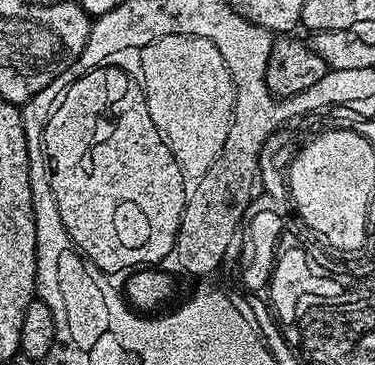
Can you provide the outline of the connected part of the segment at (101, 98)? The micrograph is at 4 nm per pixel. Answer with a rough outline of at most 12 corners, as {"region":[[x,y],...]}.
{"region":[[124,67],[48,113],[67,234],[112,274],[174,255],[187,181]]}

